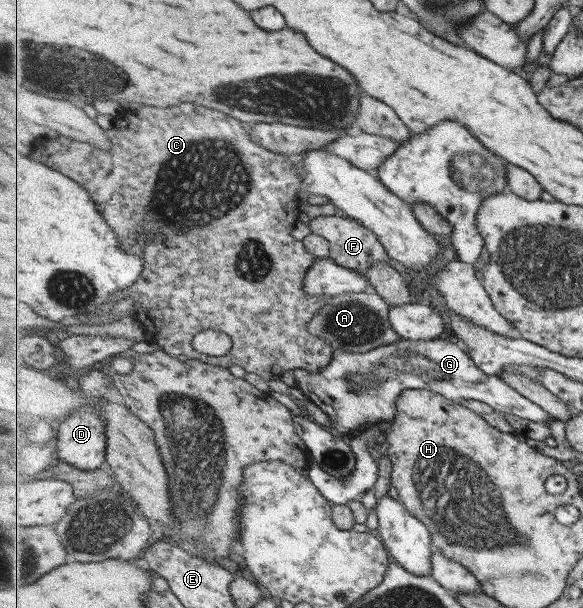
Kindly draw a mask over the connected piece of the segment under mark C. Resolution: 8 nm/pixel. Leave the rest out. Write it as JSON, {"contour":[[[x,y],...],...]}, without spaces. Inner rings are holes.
{"contour":[[[181,104],[172,107],[154,107],[153,105],[143,105],[138,110],[122,110],[120,114],[113,117],[114,126],[106,130],[107,137],[110,138],[110,151],[104,151],[88,142],[79,142],[66,136],[57,134],[36,134],[31,137],[28,144],[25,145],[28,157],[33,161],[41,162],[46,166],[52,167],[60,173],[69,176],[73,181],[80,183],[92,196],[92,200],[97,203],[97,208],[105,217],[106,222],[118,234],[118,241],[124,251],[141,255],[144,258],[144,271],[134,287],[130,289],[122,289],[114,291],[109,301],[103,303],[101,308],[96,309],[93,314],[86,314],[82,319],[95,319],[101,317],[108,318],[108,314],[112,309],[112,305],[122,301],[122,299],[136,300],[136,309],[126,311],[127,315],[137,317],[147,329],[148,342],[159,344],[164,351],[170,355],[185,355],[192,360],[202,360],[206,363],[220,365],[222,367],[230,367],[230,365],[239,365],[248,373],[255,373],[264,380],[278,377],[284,371],[294,370],[301,374],[309,374],[309,376],[318,376],[329,363],[333,360],[333,345],[324,338],[315,336],[309,331],[309,323],[326,307],[326,298],[328,295],[318,297],[308,297],[302,287],[307,273],[311,267],[317,262],[317,258],[305,248],[303,240],[298,241],[292,237],[292,229],[299,222],[299,201],[300,190],[303,181],[298,177],[298,173],[294,171],[294,158],[280,153],[272,153],[268,151],[261,143],[253,140],[249,134],[247,127],[242,121],[236,119],[233,115],[228,115],[223,111],[210,109],[196,104]],[[204,189],[216,189],[216,197],[204,193]],[[206,330],[216,330],[227,333],[233,339],[233,348],[230,353],[225,356],[216,357],[208,356],[205,353],[196,351],[193,341],[196,335]]]}

